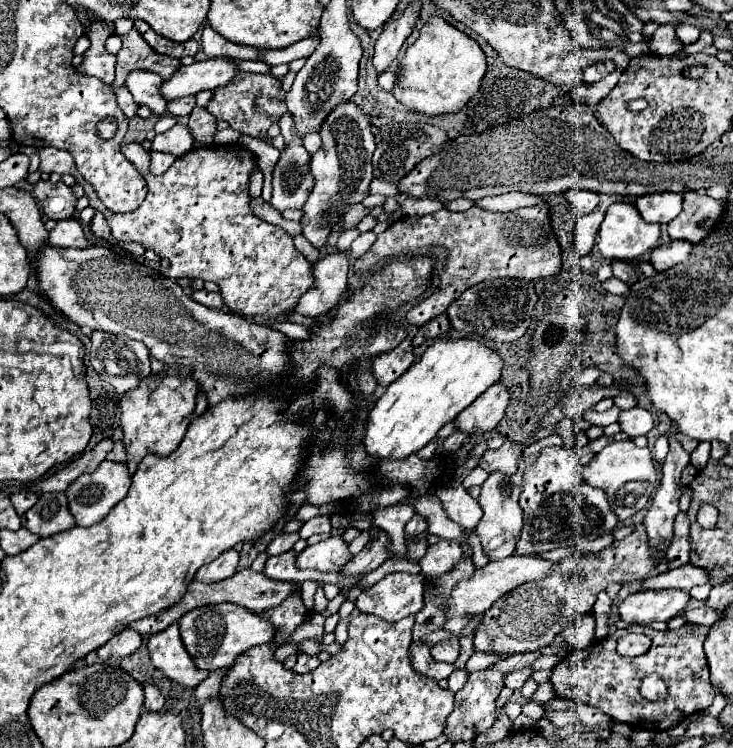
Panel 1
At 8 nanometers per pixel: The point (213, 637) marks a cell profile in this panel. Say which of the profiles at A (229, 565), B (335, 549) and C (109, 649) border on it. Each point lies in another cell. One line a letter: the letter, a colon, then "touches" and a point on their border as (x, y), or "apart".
A: apart
B: apart
C: apart

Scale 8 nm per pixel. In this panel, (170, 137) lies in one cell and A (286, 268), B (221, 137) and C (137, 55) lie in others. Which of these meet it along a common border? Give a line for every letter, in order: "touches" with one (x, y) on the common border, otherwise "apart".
A: touches (185, 152)
B: apart
C: apart

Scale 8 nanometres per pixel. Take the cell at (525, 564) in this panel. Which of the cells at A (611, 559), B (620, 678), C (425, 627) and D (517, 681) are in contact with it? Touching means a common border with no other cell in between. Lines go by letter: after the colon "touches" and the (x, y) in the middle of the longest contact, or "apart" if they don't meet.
A: touches (519, 586)
B: apart
C: touches (455, 587)
D: apart

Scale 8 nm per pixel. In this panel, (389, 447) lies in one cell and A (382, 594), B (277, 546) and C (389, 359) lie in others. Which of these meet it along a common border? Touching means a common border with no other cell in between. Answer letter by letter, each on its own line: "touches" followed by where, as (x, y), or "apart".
A: apart
B: apart
C: touches (401, 374)

